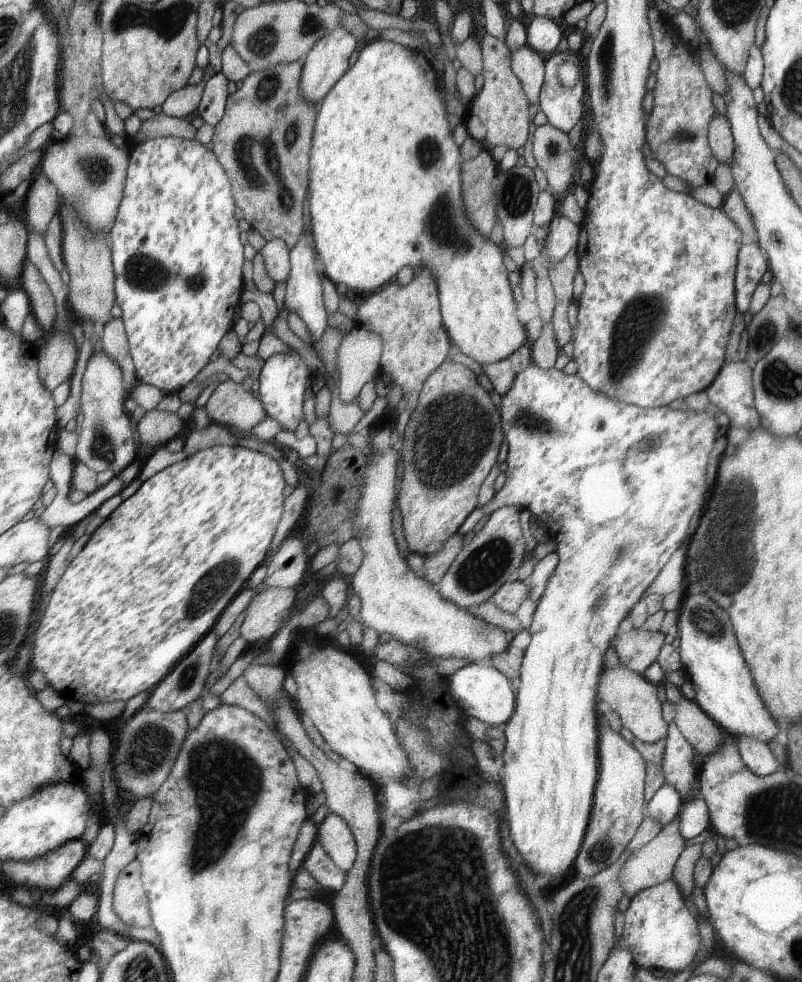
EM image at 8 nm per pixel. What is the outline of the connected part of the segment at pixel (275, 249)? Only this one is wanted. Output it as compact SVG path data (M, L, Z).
M282 238L268 241L259 254L262 256L267 276L274 282L287 282L291 263L289 260L290 250Z

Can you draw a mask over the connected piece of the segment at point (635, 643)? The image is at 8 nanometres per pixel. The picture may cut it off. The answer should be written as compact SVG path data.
M627 627L618 632L614 648L620 658L620 666L643 675L655 662L664 645L661 632L648 632L643 628Z

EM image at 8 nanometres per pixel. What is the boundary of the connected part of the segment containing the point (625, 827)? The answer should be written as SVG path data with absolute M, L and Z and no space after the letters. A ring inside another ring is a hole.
M605 713L599 730L602 730L602 742L598 742L597 754L602 770L598 770L598 794L594 794L590 834L586 834L586 842L582 841L582 854L578 854L575 862L575 874L584 878L593 877L625 855L644 820L646 808L644 756L611 727Z

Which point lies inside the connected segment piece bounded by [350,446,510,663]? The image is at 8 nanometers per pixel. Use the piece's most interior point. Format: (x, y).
(394, 600)

